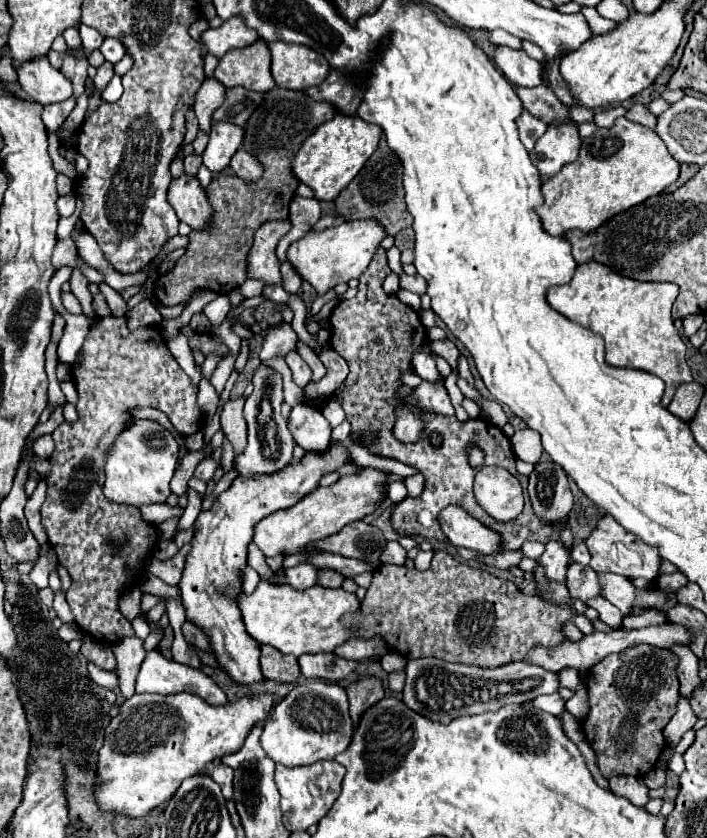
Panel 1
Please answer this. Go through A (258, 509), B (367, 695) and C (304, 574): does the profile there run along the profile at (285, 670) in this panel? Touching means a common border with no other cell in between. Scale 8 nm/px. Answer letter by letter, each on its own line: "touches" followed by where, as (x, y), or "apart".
A: touches (259, 663)
B: apart
C: apart

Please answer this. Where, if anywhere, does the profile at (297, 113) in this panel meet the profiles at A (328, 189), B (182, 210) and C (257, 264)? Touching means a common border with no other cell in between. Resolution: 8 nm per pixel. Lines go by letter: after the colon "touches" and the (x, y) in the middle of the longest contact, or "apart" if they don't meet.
A: touches (301, 146)
B: touches (211, 216)
C: touches (252, 244)

